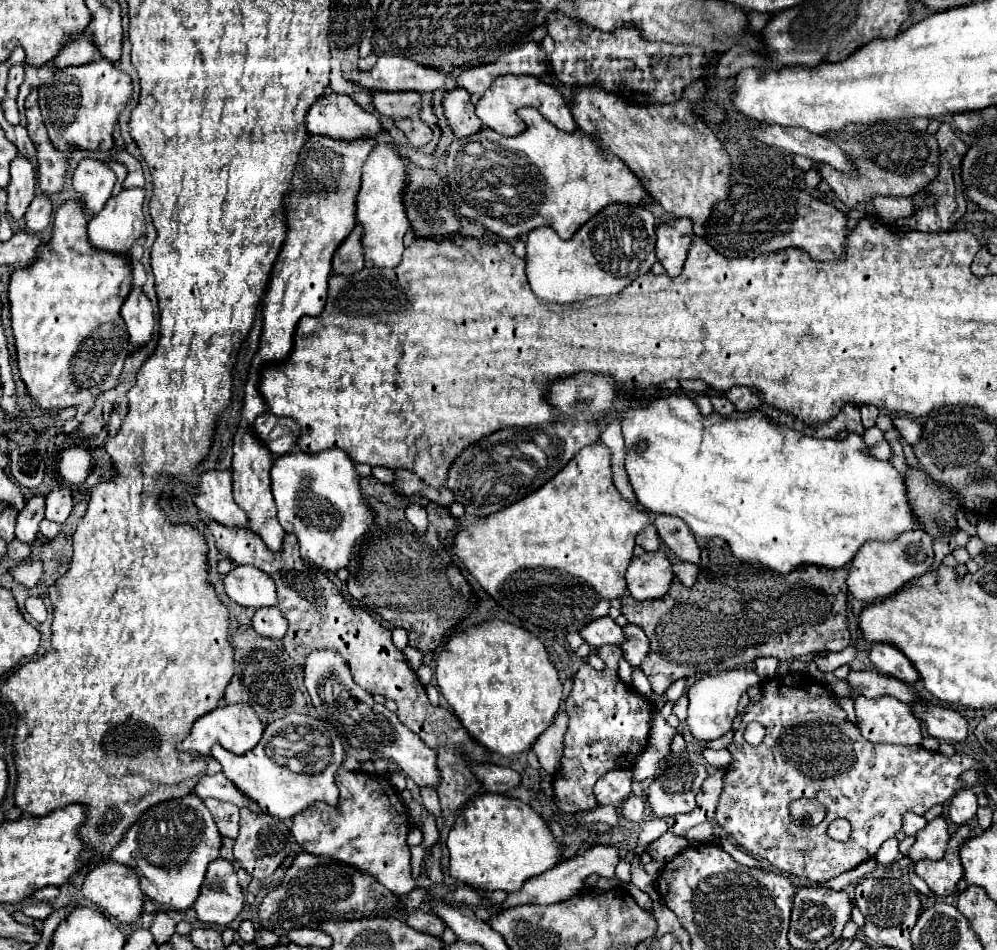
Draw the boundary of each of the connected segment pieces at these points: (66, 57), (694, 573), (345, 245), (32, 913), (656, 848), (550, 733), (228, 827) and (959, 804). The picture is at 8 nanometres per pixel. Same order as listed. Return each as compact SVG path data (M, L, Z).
M66 39L60 55L56 57L56 67L68 67L68 65L84 65L96 59L96 45L92 39Z
M674 563L672 571L682 581L682 585L686 585L686 587L694 587L694 583L698 579L698 573L700 573L700 569L692 563Z
M354 227L354 231L336 249L336 255L332 259L332 273L334 275L352 275L364 267L360 235L362 235L362 229Z
M44 903L32 904L23 906L20 910L27 916L32 917L35 920L45 920L53 912L53 907Z
M664 833L660 839L648 843L646 847L646 853L654 859L654 861L660 861L660 863L666 863L668 859L672 859L674 855L678 855L680 851L684 851L688 847L688 841L686 837L678 837L674 833Z
M560 713L554 723L540 735L540 739L534 743L534 753L538 755L538 761L542 769L550 775L554 775L560 769L560 757L562 757L562 741L568 725L568 715Z
M204 799L204 805L210 809L220 835L236 839L238 835L238 821L240 821L240 811L236 805L218 801L218 799Z
M962 789L950 801L950 821L954 821L956 825L964 825L966 821L976 817L976 809L976 793L972 789Z

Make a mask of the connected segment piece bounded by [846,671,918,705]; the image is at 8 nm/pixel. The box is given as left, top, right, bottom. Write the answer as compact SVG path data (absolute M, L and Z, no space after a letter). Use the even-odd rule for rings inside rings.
M850 671L848 673L848 689L852 697L882 697L892 695L904 703L916 701L918 693L912 691L908 685L894 677L886 677L878 671Z

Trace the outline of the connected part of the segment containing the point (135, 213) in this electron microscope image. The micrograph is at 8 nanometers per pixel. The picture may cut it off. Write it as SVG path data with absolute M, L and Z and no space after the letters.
M138 187L122 189L122 193L118 193L116 197L110 197L108 203L104 205L104 209L88 221L90 245L94 249L118 253L118 255L124 255L130 259L134 243L146 233L146 219L144 219L142 203L144 203L144 189L138 189Z

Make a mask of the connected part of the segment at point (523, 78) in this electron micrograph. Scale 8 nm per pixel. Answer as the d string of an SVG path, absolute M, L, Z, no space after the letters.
M502 75L502 77L496 77L494 83L490 85L490 89L480 97L480 101L476 103L476 115L480 117L480 121L502 133L502 135L518 135L520 131L524 131L524 123L518 119L516 111L520 107L536 107L544 117L548 117L556 127L564 129L564 131L576 131L578 125L574 121L574 115L572 115L572 109L570 109L570 103L566 101L566 97L560 93L558 87L554 85L548 85L544 81L540 81L538 77L532 77L532 75Z

